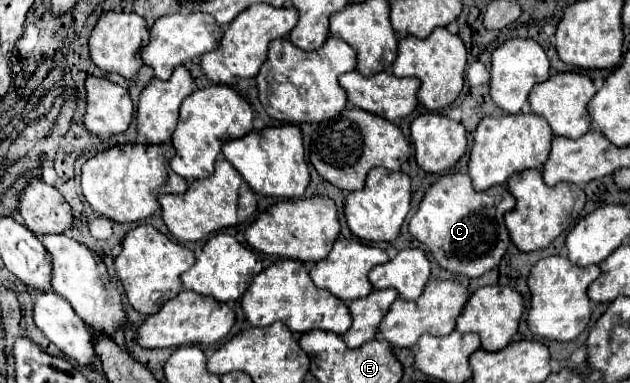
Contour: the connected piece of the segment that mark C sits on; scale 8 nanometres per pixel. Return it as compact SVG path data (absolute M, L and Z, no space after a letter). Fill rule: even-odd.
M445 174L425 192L417 214L409 222L409 232L429 248L443 270L467 278L479 278L499 264L511 242L503 216L513 206L515 200L505 186L475 192L467 174Z

